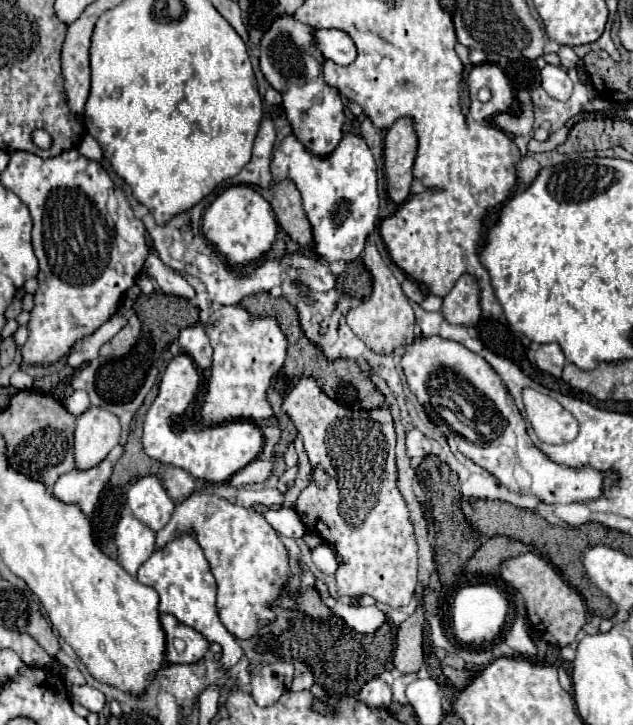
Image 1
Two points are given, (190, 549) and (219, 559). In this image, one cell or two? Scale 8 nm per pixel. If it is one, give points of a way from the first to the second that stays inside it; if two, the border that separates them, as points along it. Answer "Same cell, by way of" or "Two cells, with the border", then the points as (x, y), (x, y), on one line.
Two cells, with the border (157, 548), (163, 548), (183, 533), (193, 531), (217, 582), (216, 606), (218, 616), (220, 616), (220, 620), (228, 629), (228, 632), (236, 637)

